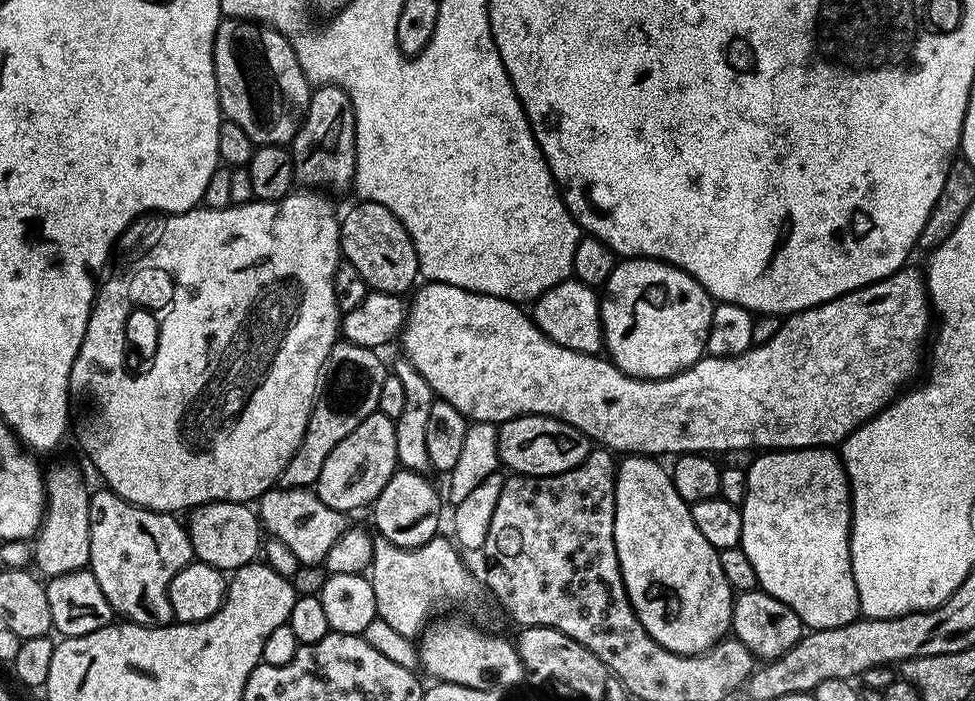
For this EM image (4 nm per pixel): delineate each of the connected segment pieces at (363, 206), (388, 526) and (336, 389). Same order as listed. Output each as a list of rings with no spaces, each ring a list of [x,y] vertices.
[[[360,200],[345,216],[343,213],[340,220],[340,250],[343,259],[356,267],[373,292],[404,294],[420,276],[420,263],[410,234],[406,234],[402,222],[398,222],[386,206],[378,206],[378,202]]]
[[[398,470],[392,475],[390,482],[386,482],[386,486],[382,486],[382,494],[378,494],[378,498],[372,501],[370,513],[372,512],[372,520],[376,523],[375,531],[379,535],[385,536],[394,546],[399,548],[417,548],[433,540],[441,531],[440,500],[442,504],[442,496],[441,493],[440,496],[436,493],[435,486],[427,480],[428,478],[423,472]]]
[[[341,339],[332,347],[320,371],[320,387],[298,450],[282,470],[278,481],[282,488],[311,489],[330,458],[330,450],[358,427],[358,422],[378,409],[378,397],[382,395],[382,382],[390,374],[380,361],[381,353],[375,348],[354,346],[349,340]]]

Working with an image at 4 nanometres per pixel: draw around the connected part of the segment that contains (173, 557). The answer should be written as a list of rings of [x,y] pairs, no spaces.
[[[111,490],[90,495],[90,558],[88,568],[98,578],[106,602],[117,617],[134,624],[161,628],[173,623],[168,601],[170,578],[194,559],[187,527],[171,512],[140,508]]]

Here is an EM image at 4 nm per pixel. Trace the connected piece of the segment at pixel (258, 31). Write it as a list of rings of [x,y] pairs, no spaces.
[[[224,18],[216,31],[212,57],[216,87],[220,90],[221,113],[227,119],[238,122],[238,126],[242,126],[242,130],[250,134],[253,144],[257,146],[291,145],[300,125],[304,123],[308,103],[313,94],[306,74],[302,74],[302,66],[298,66],[292,43],[280,32],[267,28],[265,24],[258,24],[254,20]]]

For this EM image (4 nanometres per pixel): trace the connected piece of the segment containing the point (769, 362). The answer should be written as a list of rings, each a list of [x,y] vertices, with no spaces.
[[[905,266],[885,280],[867,284],[865,288],[847,292],[836,300],[827,300],[825,304],[791,313],[781,323],[778,334],[774,334],[774,338],[770,338],[770,342],[755,345],[750,350],[746,350],[746,354],[738,354],[734,358],[705,355],[696,364],[691,364],[685,372],[679,372],[661,380],[639,380],[633,376],[627,376],[622,370],[618,370],[615,364],[603,355],[591,356],[574,350],[566,350],[566,346],[558,346],[558,342],[554,342],[548,336],[540,333],[531,315],[525,309],[523,312],[520,309],[523,307],[519,303],[435,282],[421,283],[415,292],[416,297],[413,298],[412,304],[410,300],[407,305],[408,319],[404,321],[404,331],[398,337],[398,344],[404,347],[403,359],[410,361],[414,370],[418,370],[418,374],[422,374],[422,378],[426,378],[426,382],[430,382],[430,390],[436,397],[450,402],[450,406],[454,406],[454,410],[467,416],[469,421],[499,426],[505,424],[507,420],[512,420],[515,416],[553,416],[555,420],[561,420],[578,430],[582,430],[582,434],[586,434],[589,441],[595,442],[613,453],[635,454],[649,458],[665,458],[664,456],[670,455],[671,452],[676,452],[675,454],[689,452],[717,454],[716,452],[744,452],[747,448],[787,450],[789,448],[839,446],[858,426],[862,426],[867,420],[879,416],[885,404],[890,404],[897,399],[898,393],[909,383],[907,380],[915,374],[916,363],[920,360],[920,351],[924,348],[924,339],[927,336],[929,339],[930,336],[930,328],[928,332],[928,316],[930,317],[928,285],[921,273],[919,276],[912,269],[912,266]]]

